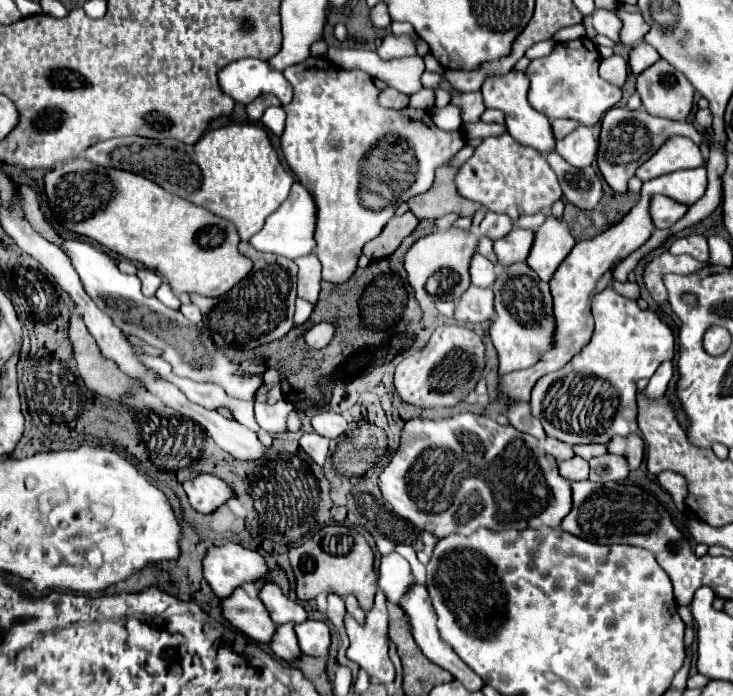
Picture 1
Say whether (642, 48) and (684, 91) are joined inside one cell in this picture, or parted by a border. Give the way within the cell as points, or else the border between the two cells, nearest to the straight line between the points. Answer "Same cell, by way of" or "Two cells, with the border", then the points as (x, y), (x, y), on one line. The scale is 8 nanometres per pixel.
Two cells, with the border (637, 77), (640, 72), (647, 70), (652, 64), (656, 64), (661, 59)

